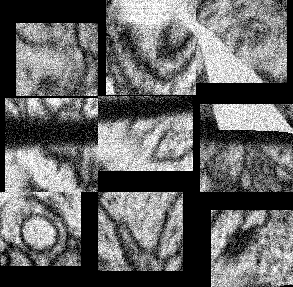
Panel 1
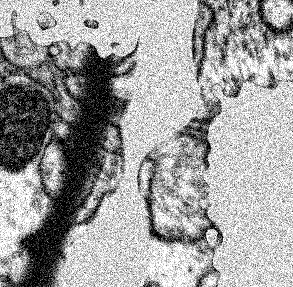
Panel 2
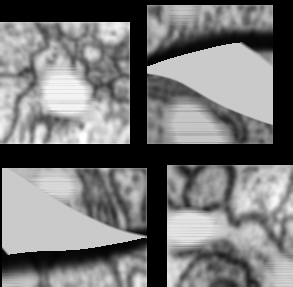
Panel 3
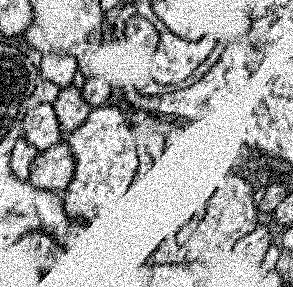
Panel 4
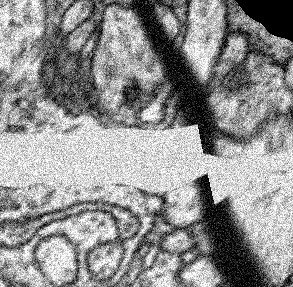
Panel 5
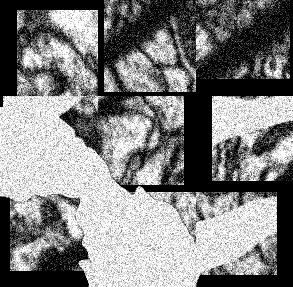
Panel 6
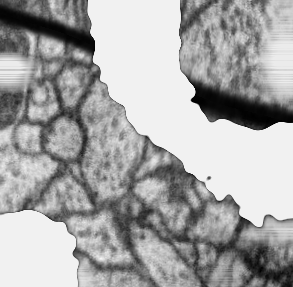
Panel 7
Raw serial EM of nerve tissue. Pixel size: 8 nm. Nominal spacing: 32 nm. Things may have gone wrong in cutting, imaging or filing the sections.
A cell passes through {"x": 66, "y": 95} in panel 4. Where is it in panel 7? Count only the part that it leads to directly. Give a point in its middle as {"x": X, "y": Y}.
{"x": 73, "y": 82}

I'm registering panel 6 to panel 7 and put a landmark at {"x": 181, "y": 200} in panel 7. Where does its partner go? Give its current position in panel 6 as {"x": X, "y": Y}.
{"x": 109, "y": 145}

